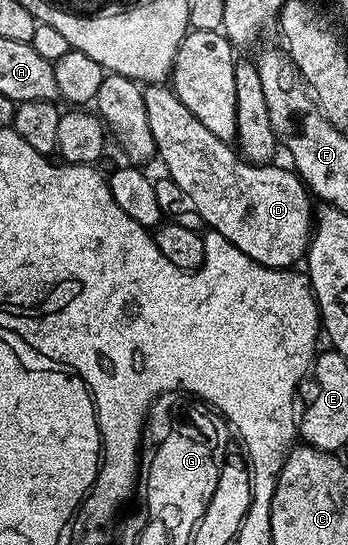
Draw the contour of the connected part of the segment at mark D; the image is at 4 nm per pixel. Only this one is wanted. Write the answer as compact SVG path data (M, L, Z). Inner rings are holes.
M166 83L146 85L143 97L158 159L163 159L172 182L187 195L196 214L208 224L206 227L217 234L225 234L225 238L229 238L229 242L233 242L237 250L249 254L249 258L264 264L266 268L287 270L298 265L295 263L298 260L300 263L306 257L307 246L313 235L313 196L298 175L290 167L278 168L278 163L275 162L253 164L244 160L228 141L217 138L213 130L201 126L193 110L189 110L189 106L185 106L185 102L181 102L181 98L177 98Z

